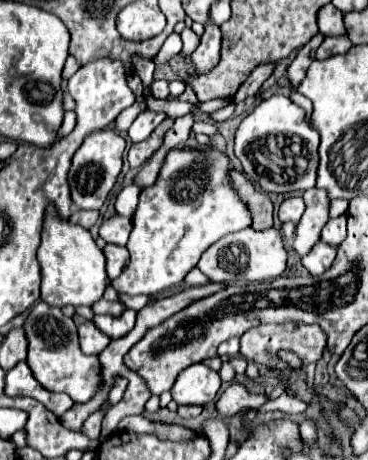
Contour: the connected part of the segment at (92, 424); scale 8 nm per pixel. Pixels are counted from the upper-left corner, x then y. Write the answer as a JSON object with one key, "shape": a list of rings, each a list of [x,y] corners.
{"shape":[[[94,412],[82,426],[82,434],[90,436],[90,440],[98,440],[100,438],[100,422],[102,422],[104,414],[102,412]]]}

